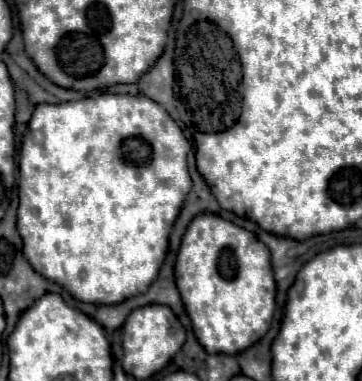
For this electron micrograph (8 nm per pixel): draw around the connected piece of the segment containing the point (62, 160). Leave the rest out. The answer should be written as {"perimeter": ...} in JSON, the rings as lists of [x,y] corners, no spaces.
{"perimeter":[[[101,94],[97,98],[83,98],[77,102],[63,102],[63,104],[39,104],[29,120],[29,132],[25,134],[21,146],[21,160],[19,160],[19,210],[17,210],[17,230],[23,240],[23,256],[29,264],[45,276],[47,280],[57,282],[69,294],[81,302],[91,304],[119,304],[127,298],[147,292],[149,284],[157,278],[159,268],[165,260],[167,246],[169,246],[169,232],[171,226],[183,206],[185,196],[191,190],[191,178],[187,172],[187,152],[189,142],[185,140],[179,126],[171,120],[171,116],[151,98],[147,96],[113,96]]]}

